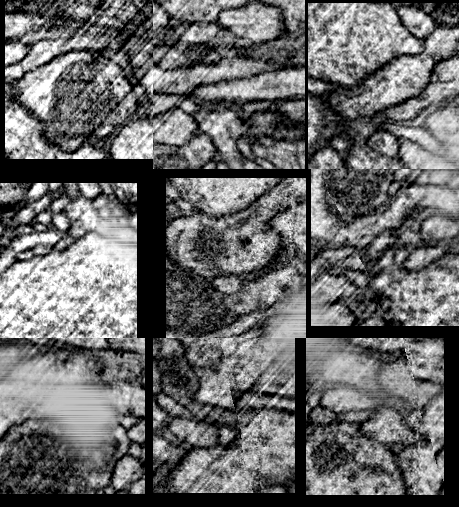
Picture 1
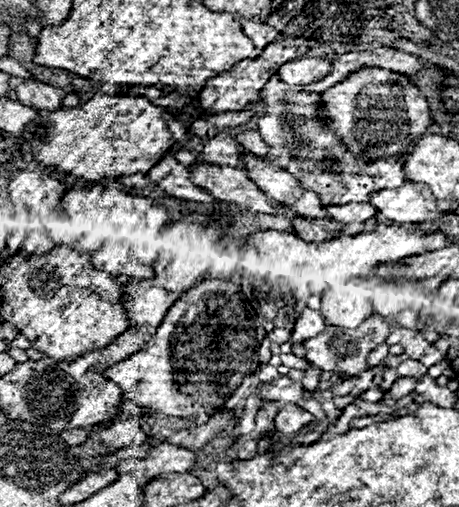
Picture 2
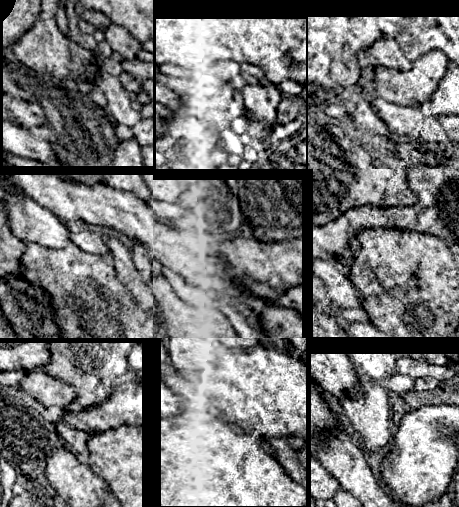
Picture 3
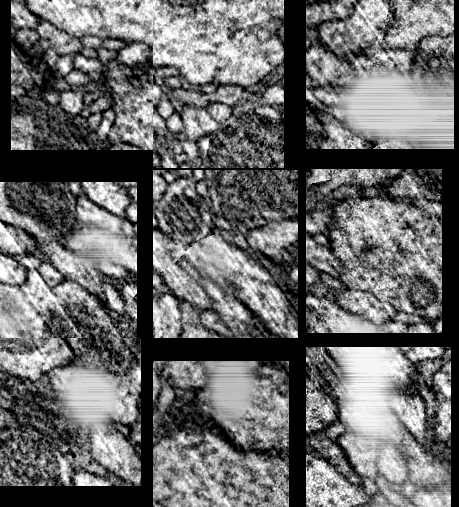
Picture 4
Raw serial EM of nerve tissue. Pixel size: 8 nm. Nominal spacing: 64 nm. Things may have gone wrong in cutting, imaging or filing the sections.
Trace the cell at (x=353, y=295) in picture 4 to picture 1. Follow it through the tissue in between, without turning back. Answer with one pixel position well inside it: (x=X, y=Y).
(x=345, y=399)

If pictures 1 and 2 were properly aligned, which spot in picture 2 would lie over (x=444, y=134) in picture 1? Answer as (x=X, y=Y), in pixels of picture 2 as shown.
(x=283, y=143)

